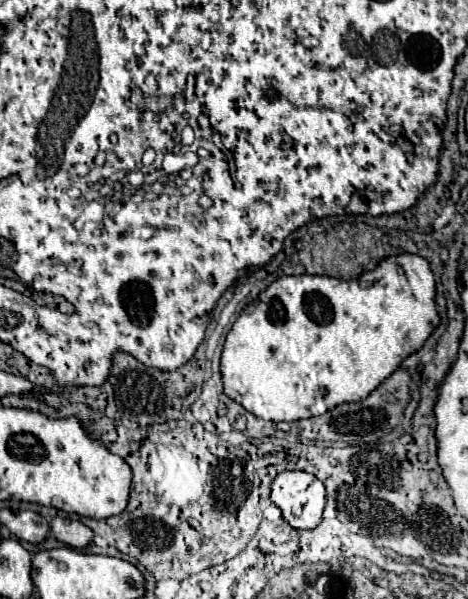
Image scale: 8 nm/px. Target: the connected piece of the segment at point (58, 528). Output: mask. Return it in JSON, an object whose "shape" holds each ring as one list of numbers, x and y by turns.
{"shape":[[55,517,51,521,51,533,55,539,63,541,65,545,71,545,73,549,87,547,93,537,93,531,89,527,85,527,81,521,63,519,63,517]]}

